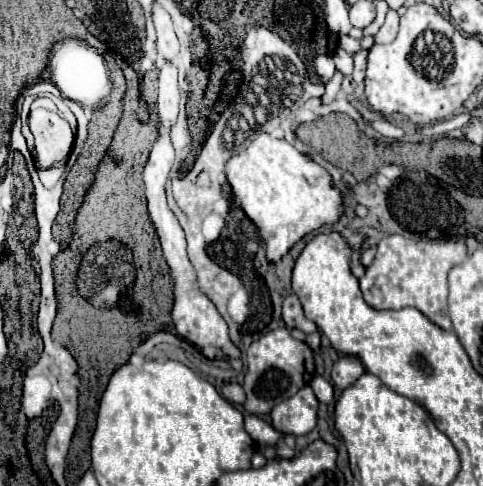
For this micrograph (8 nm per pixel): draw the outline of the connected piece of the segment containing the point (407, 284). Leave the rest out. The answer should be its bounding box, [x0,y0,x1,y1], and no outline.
[359,234,467,330]

